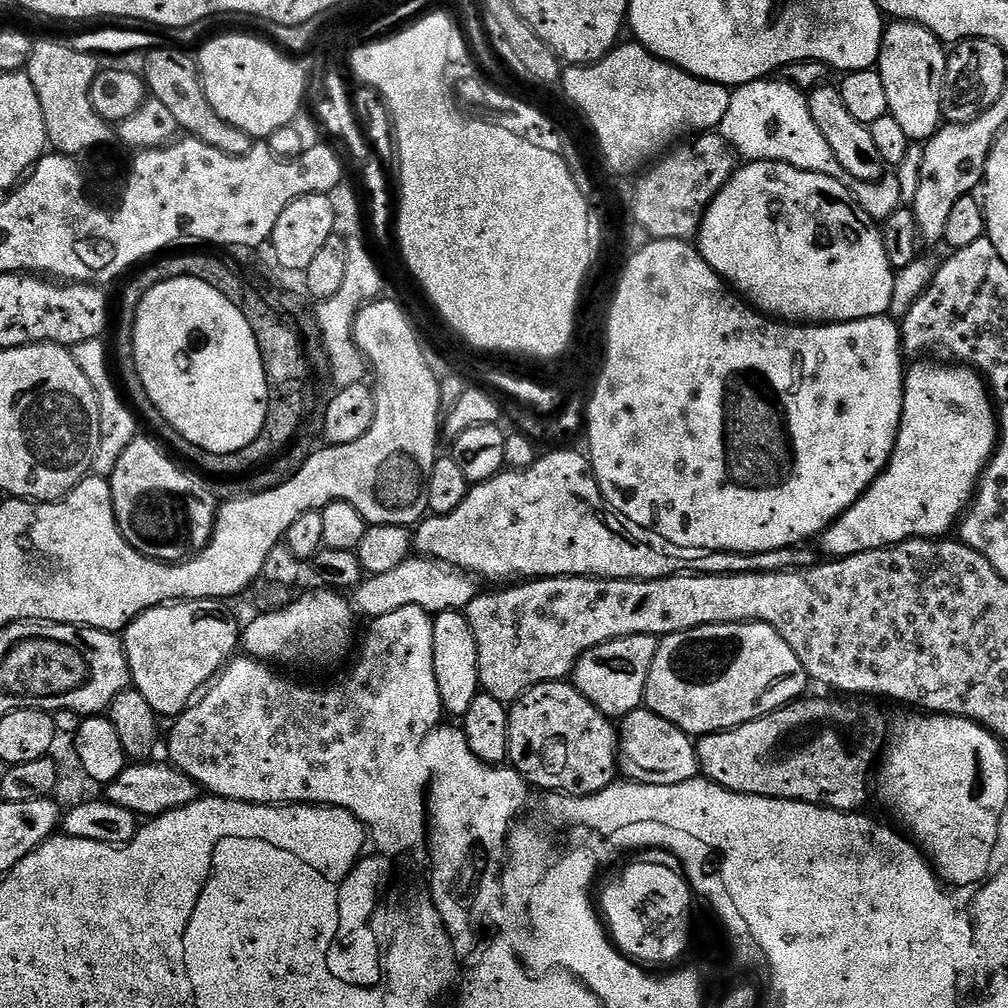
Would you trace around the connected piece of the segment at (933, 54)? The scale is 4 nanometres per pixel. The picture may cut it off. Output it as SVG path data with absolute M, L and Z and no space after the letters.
M897 20L885 27L878 71L882 86L886 86L888 115L898 122L898 126L902 126L909 141L927 142L940 131L947 69L948 52L933 32L909 20Z

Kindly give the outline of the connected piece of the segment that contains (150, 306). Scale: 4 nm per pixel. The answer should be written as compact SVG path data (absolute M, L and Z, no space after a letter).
M183 276L173 280L164 280L149 290L138 306L132 331L132 345L134 346L134 362L138 370L138 378L142 378L142 386L146 390L150 402L154 402L154 406L158 406L162 418L166 418L166 422L170 422L170 426L174 426L176 434L186 438L186 442L214 454L230 454L250 446L250 442L254 442L254 438L258 438L258 434L262 434L262 426L266 426L266 414L268 413L268 379L262 362L262 354L258 350L258 342L254 338L254 330L250 330L250 322L246 322L244 310L235 299L223 296L218 290L214 290L214 286L210 286L198 278Z

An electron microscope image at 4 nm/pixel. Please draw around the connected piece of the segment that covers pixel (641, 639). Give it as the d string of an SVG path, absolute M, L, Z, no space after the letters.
M623 636L594 646L578 658L570 677L571 683L602 715L609 718L629 716L644 704L644 691L650 678L650 666L654 666L657 643L654 636Z

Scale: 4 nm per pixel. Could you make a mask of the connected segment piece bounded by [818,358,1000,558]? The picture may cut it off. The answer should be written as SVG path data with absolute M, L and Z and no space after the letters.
M920 358L915 361L913 368L907 369L904 377L904 401L902 402L902 418L900 419L900 429L898 430L898 438L896 445L892 451L890 462L885 466L884 473L876 479L872 484L868 485L868 489L860 495L858 502L854 502L854 506L847 508L831 526L819 537L818 544L821 549L825 548L832 558L843 558L845 556L853 556L854 554L862 554L863 552L873 552L879 548L887 548L894 544L901 544L907 540L935 540L944 538L949 535L948 532L957 527L958 518L963 517L966 509L971 505L977 487L980 482L980 475L984 472L984 467L992 460L992 455L996 452L996 442L1000 439L1000 425L998 423L998 413L995 403L992 399L992 393L979 372L967 366L940 366L944 368L936 368L937 361L932 358Z

